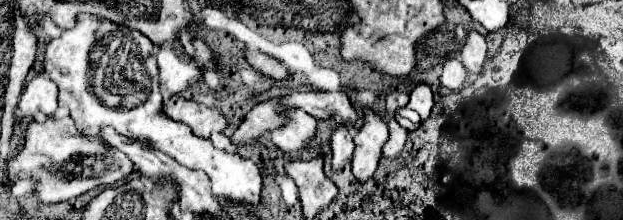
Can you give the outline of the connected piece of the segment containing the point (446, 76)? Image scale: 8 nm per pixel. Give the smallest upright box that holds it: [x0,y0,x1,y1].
[441,58,469,90]

